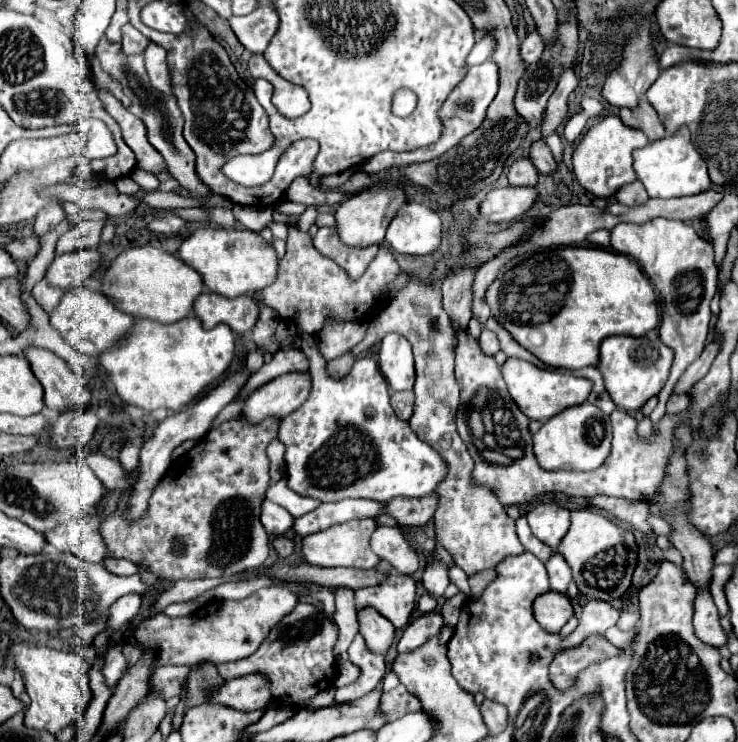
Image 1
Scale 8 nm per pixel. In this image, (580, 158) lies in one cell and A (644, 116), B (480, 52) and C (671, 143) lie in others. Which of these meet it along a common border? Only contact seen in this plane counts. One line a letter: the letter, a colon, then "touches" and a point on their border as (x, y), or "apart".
A: touches (634, 128)
B: apart
C: touches (633, 159)

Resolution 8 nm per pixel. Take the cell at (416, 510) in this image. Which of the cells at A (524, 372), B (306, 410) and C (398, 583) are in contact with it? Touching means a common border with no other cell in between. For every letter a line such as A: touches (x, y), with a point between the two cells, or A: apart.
A: apart
B: touches (409, 497)
C: apart

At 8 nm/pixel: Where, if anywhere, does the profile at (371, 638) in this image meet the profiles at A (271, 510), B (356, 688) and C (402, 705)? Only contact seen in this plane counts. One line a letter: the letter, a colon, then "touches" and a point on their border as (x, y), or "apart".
A: apart
B: touches (367, 647)
C: apart

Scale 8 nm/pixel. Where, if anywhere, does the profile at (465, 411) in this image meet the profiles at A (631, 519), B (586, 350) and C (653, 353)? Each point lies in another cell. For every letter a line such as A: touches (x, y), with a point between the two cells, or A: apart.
A: touches (617, 496)
B: apart
C: touches (623, 409)

